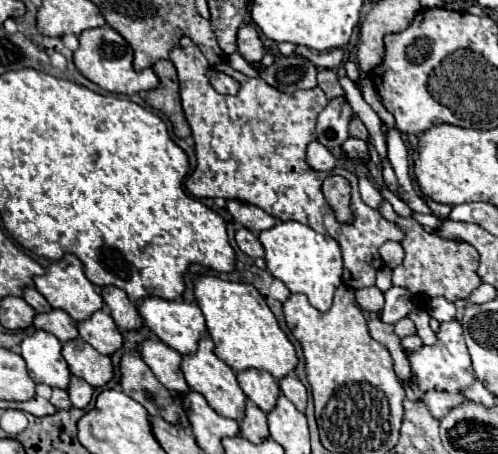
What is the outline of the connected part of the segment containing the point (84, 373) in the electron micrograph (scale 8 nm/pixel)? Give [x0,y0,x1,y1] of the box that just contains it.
[62,338,114,388]

